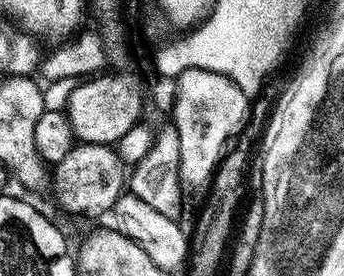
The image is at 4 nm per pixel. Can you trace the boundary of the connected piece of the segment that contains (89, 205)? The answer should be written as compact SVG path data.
M78 143L71 148L64 159L60 159L59 162L56 162L52 165L52 181L54 177L54 201L63 209L66 213L75 213L78 217L102 217L104 218L111 212L111 209L117 202L118 197L124 193L124 173L122 177L122 172L124 172L124 166L121 160L118 158L117 152L111 146L108 145L87 145L85 143Z

